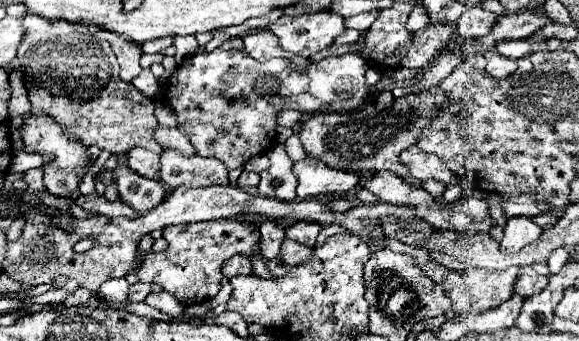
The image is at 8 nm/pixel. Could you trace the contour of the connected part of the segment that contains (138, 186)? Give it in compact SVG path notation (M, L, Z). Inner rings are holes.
M115 168L111 172L105 172L101 178L103 178L103 184L115 182L119 188L121 200L129 204L133 210L137 210L139 214L145 214L157 208L167 196L167 190L159 180L141 178L129 168Z

